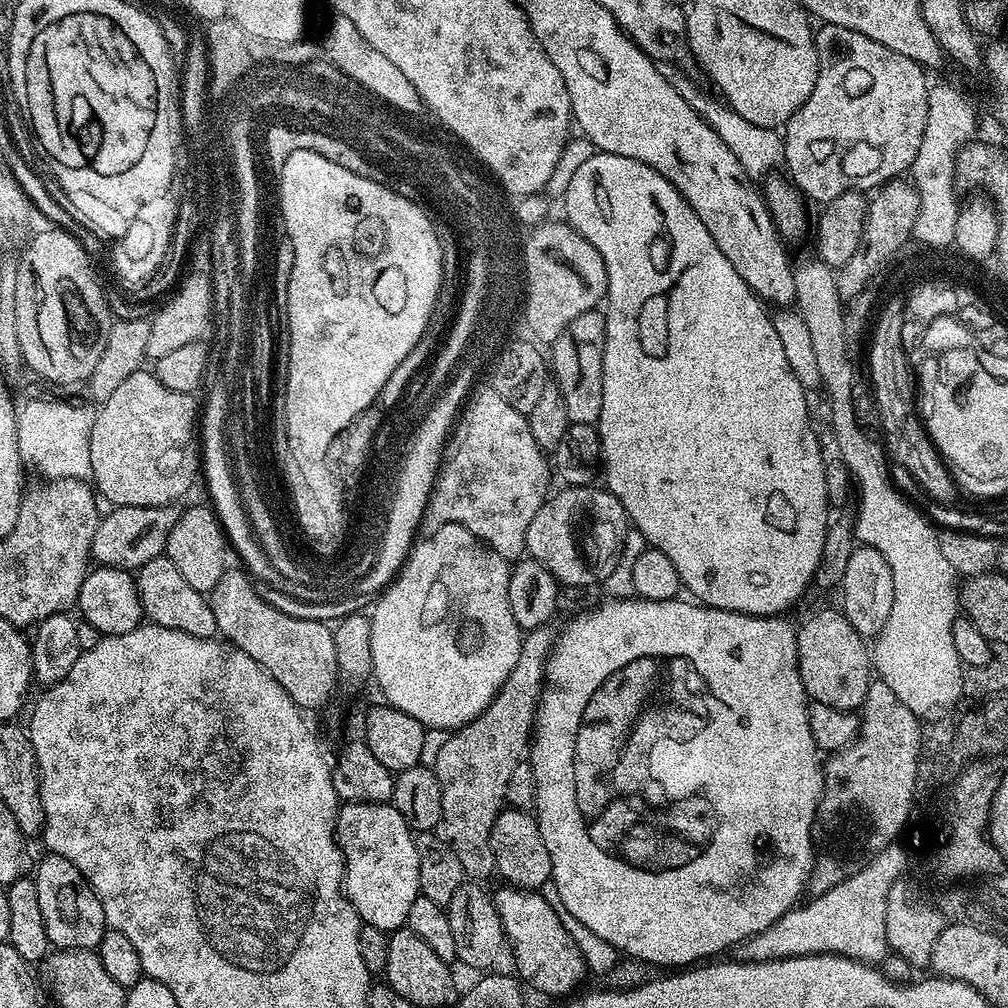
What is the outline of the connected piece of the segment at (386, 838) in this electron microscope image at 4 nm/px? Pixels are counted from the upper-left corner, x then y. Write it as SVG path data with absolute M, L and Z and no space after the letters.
M341 803L336 814L336 842L344 855L342 887L361 921L389 934L405 927L410 906L421 895L419 850L406 818L391 803Z

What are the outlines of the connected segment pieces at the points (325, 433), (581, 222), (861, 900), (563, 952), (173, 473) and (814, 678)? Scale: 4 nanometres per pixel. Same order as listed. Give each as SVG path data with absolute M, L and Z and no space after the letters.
M296 152L291 158L286 159L278 187L278 211L286 214L286 220L290 222L290 227L292 227L291 241L294 244L294 264L290 273L289 292L286 299L286 305L288 305L288 342L286 342L286 349L292 353L292 384L288 389L288 397L282 400L282 407L288 416L288 428L292 428L292 445L295 446L296 453L302 458L320 460L320 456L324 456L324 448L328 448L328 440L332 440L332 436L336 436L336 428L342 427L343 424L348 424L348 420L352 420L352 415L355 412L360 412L360 408L364 408L364 404L368 404L368 400L372 400L372 396L377 394L377 389L380 389L380 385L385 385L386 380L390 378L390 374L399 366L397 363L398 359L406 358L425 339L423 337L424 331L427 330L428 323L432 320L432 311L435 310L436 299L440 296L440 283L444 280L446 259L442 257L442 249L440 246L437 246L433 236L433 231L437 225L434 223L433 217L429 216L421 205L415 204L410 198L402 198L402 194L398 194L370 178L356 180L356 176L348 176L348 170L342 166L336 168L334 164L328 164L328 160L320 160L320 156L308 156L308 152Z
M597 151L592 155L596 156L586 157L573 170L572 177L569 178L568 185L564 188L563 219L575 232L582 234L582 238L586 238L586 242L590 242L594 246L594 250L598 250L598 254L602 254L602 262L606 266L606 278L608 279L606 303L602 308L606 322L606 338L602 354L602 410L598 421L599 455L604 456L605 481L603 480L603 483L608 491L614 494L614 498L618 498L618 502L622 502L631 527L640 531L651 547L662 550L662 554L666 558L670 558L670 562L674 562L674 570L678 570L681 585L693 601L703 604L705 608L741 612L747 616L778 616L787 613L787 608L794 607L803 598L808 584L810 588L816 579L816 571L820 569L820 561L824 559L826 530L830 523L830 515L828 516L830 507L827 502L826 474L824 473L826 456L820 453L820 444L816 441L816 432L812 429L811 418L808 417L808 400L804 397L807 396L806 390L800 385L798 378L794 378L794 370L790 370L790 362L786 362L786 354L782 351L778 330L774 330L765 301L761 300L750 286L746 286L746 282L742 282L738 270L734 270L734 266L730 266L730 258L726 258L726 254L722 254L722 250L718 250L718 242L714 242L714 238L710 238L710 230L706 230L706 226L702 226L702 218L698 218L698 214L694 214L692 207L688 205L686 198L682 198L682 194L678 194L676 187L662 174L658 174L658 170L654 170L634 158L622 158L602 151Z
M892 843L869 862L864 869L859 870L853 877L846 878L832 890L809 899L809 904L801 903L791 908L774 926L754 934L743 944L736 945L734 956L737 960L745 960L748 964L781 960L791 956L807 956L809 952L833 952L836 956L848 956L851 960L863 960L866 964L879 965L890 952L886 942L886 898L890 894L890 886L901 876L905 875L904 852L899 843Z
M515 886L503 887L494 892L494 903L504 927L507 947L510 952L512 948L512 956L516 959L515 971L519 979L529 989L537 988L548 996L571 997L586 977L582 950L578 950L574 938L566 934L566 926L562 926L558 914L554 914L554 906L546 902L543 894Z
M139 370L130 374L122 386L110 395L110 398L99 405L96 413L96 421L94 422L93 432L90 434L90 463L92 465L91 479L94 481L94 488L101 497L104 496L109 500L109 505L117 508L125 508L126 506L162 506L163 504L175 505L176 500L180 500L192 488L196 476L198 480L198 469L201 467L202 460L198 455L198 408L196 412L197 397L190 392L179 392L178 390L170 390L166 386L162 386L162 382L158 382L155 371Z
M824 608L816 612L796 630L796 645L800 659L802 686L809 701L817 700L834 706L839 712L859 709L866 698L867 688L874 679L874 660L865 637L850 626L843 611Z

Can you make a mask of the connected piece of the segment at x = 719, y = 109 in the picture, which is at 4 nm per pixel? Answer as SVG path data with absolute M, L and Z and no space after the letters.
M677 79L675 85L678 94L682 94L682 98L686 98L686 102L690 102L692 109L704 117L704 121L712 127L714 134L718 134L718 138L722 138L722 142L726 142L726 146L730 146L730 154L734 154L734 158L738 158L742 170L746 170L746 174L751 180L763 181L775 169L772 167L776 163L778 165L781 163L784 155L784 141L777 129L754 126L754 122L746 122L746 118L742 118L742 114L738 114L734 109L728 107L719 95L713 94L711 91L709 91L710 93L695 92L688 80Z

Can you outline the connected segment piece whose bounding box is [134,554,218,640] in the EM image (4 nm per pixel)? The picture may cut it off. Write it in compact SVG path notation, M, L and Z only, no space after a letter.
M168 555L150 558L150 562L146 562L141 568L135 569L134 575L140 605L145 617L151 623L166 626L170 630L182 630L182 634L194 634L194 638L202 638L203 640L217 635L218 631L214 620L214 612L209 604L209 597L205 593L194 590L194 586L190 586L190 582L186 582L186 578L182 578L178 566L174 566L174 562L170 562Z

